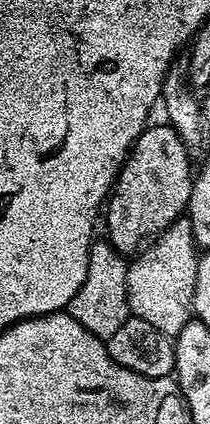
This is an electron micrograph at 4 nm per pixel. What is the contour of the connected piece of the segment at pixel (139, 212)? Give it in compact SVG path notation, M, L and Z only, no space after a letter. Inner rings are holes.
M146 126L141 136L133 142L125 164L117 174L103 215L109 230L107 241L118 254L132 257L146 246L147 241L162 235L176 219L186 214L194 176L189 175L190 148L174 127Z

